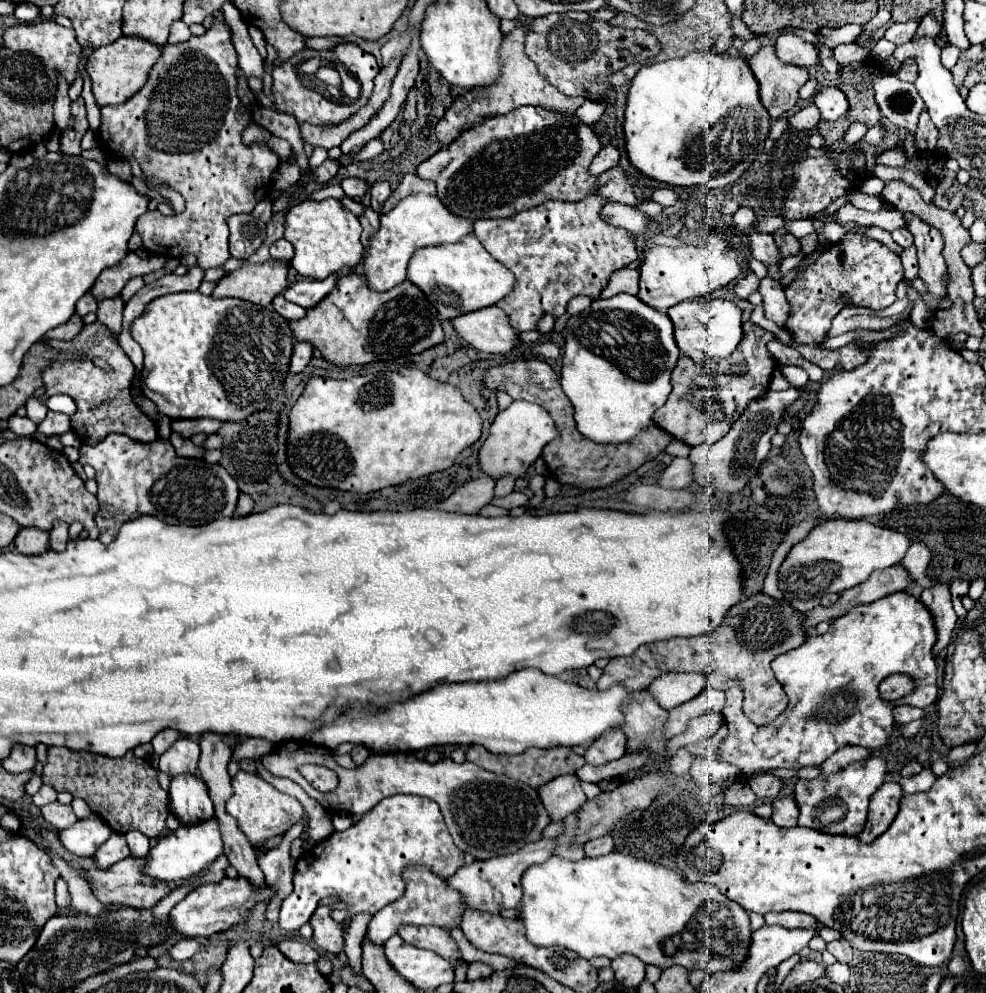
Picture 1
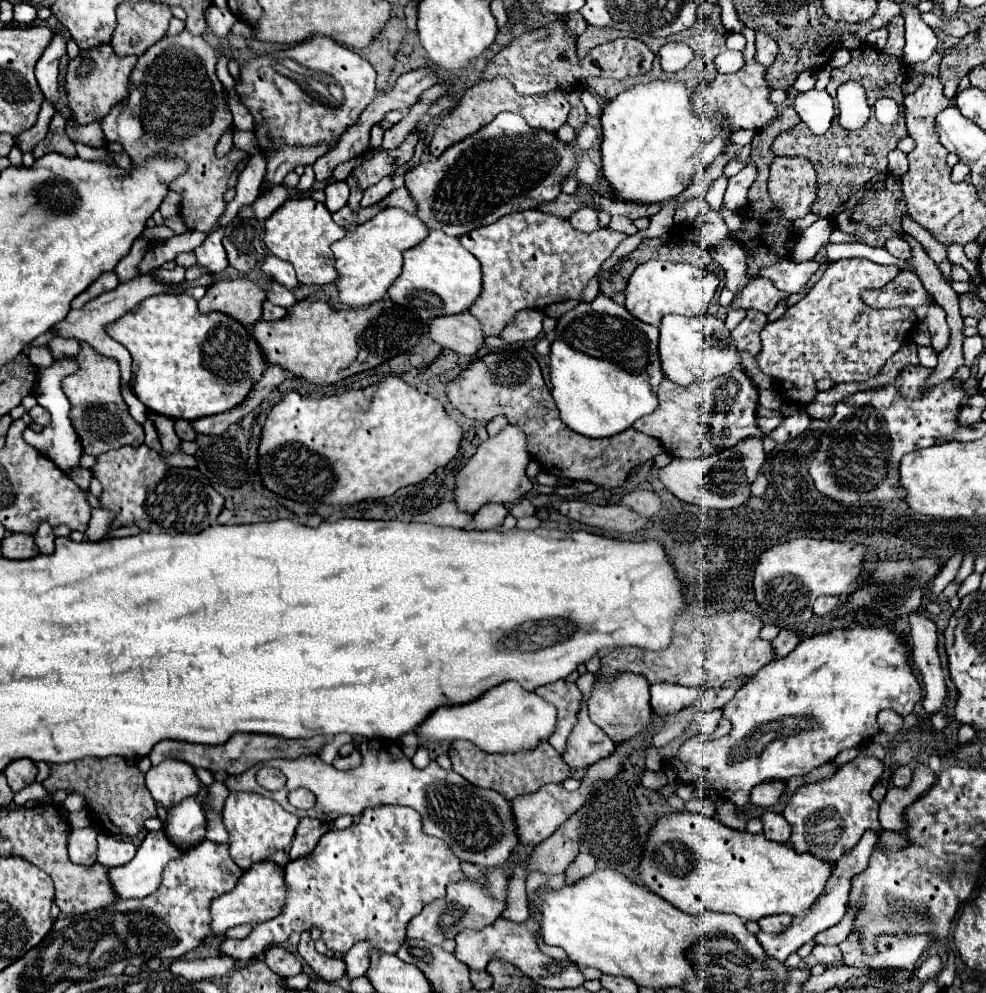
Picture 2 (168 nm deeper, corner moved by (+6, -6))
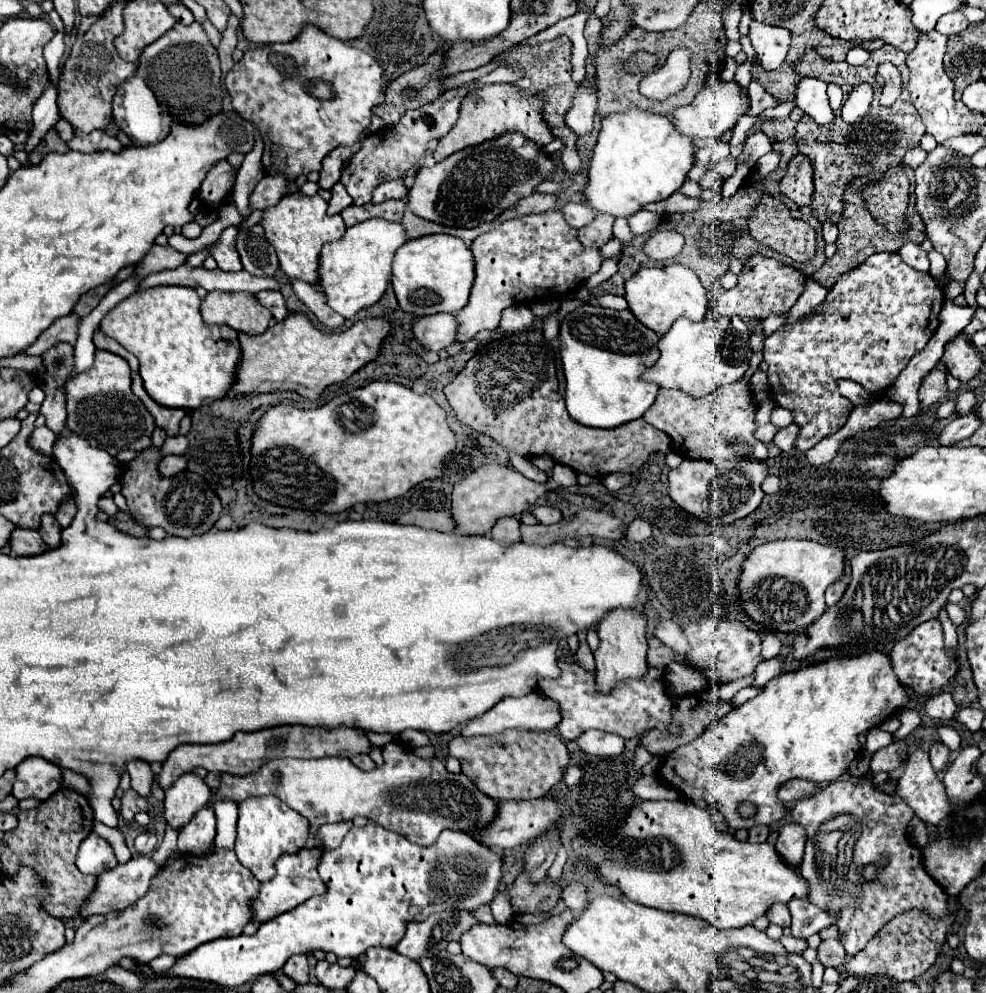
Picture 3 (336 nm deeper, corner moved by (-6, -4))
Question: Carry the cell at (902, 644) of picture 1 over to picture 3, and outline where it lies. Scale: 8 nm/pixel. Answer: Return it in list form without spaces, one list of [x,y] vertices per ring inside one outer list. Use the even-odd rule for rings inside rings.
[[[869,653],[859,657],[835,657],[807,669],[773,677],[757,697],[741,707],[735,707],[703,735],[669,753],[659,769],[659,775],[687,799],[705,799],[733,829],[751,829],[755,825],[771,827],[783,821],[787,813],[785,807],[779,807],[779,785],[795,777],[811,779],[815,783],[837,781],[853,763],[853,751],[859,751],[859,733],[877,727],[897,709],[907,705],[907,701],[903,685],[897,681],[887,655]],[[741,801],[753,801],[759,809],[757,815],[751,819],[739,817],[737,807]]]

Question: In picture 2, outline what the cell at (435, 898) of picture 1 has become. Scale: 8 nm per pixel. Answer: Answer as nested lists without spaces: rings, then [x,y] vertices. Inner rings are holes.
[[[355,943],[355,947],[351,947],[351,951],[345,955],[345,965],[347,965],[349,977],[359,977],[359,975],[367,973],[371,949],[373,949],[371,943]]]

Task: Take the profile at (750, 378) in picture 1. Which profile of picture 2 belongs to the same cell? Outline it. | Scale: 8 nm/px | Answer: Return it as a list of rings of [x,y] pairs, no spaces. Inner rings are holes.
[[[741,365],[735,367],[729,377],[713,379],[707,385],[691,383],[687,387],[679,387],[677,383],[671,383],[671,379],[663,379],[657,397],[659,407],[651,415],[637,419],[633,427],[645,435],[659,439],[665,451],[675,457],[697,459],[733,447],[745,437],[763,435],[755,423],[759,391],[741,369]]]

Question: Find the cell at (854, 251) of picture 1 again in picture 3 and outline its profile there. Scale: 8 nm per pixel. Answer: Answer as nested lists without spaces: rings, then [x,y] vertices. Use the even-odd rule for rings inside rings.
[[[875,253],[863,265],[843,273],[837,279],[817,313],[797,321],[791,331],[779,329],[767,337],[763,355],[769,365],[767,377],[771,395],[775,405],[789,409],[793,413],[793,423],[801,427],[795,439],[795,447],[799,451],[811,449],[821,439],[845,425],[853,405],[849,399],[841,397],[837,379],[851,379],[873,395],[885,393],[887,387],[895,383],[895,377],[905,369],[907,361],[911,361],[915,353],[923,351],[927,341],[933,337],[935,329],[939,327],[939,311],[943,301],[943,285],[939,285],[929,273],[911,269],[897,253]]]

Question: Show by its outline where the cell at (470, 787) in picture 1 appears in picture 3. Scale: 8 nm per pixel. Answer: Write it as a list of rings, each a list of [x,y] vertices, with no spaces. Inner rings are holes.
[[[391,741],[383,747],[383,767],[375,767],[373,771],[361,771],[355,767],[347,757],[323,757],[323,759],[277,759],[265,763],[259,771],[251,775],[221,775],[221,785],[215,791],[217,799],[233,801],[239,805],[247,797],[263,797],[263,795],[275,795],[285,805],[289,805],[293,811],[303,815],[311,827],[321,827],[325,823],[341,823],[341,821],[353,821],[353,817],[361,815],[377,825],[383,825],[389,831],[395,831],[403,835],[407,841],[417,845],[433,845],[443,829],[453,831],[469,831],[469,829],[483,829],[497,813],[497,801],[483,795],[469,777],[463,773],[455,775],[449,773],[441,759],[421,759],[407,751],[399,741]]]

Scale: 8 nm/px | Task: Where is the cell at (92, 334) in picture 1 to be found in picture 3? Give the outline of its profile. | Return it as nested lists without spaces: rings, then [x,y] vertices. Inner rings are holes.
[[[95,351],[93,367],[65,383],[67,391],[67,429],[87,439],[91,447],[105,449],[113,457],[123,449],[143,451],[151,445],[155,421],[139,397],[131,391],[131,373],[123,357],[109,351]],[[93,399],[93,401],[85,401]]]

